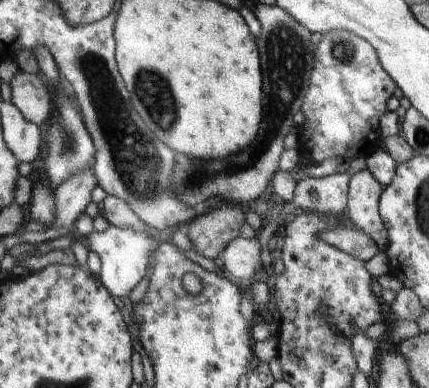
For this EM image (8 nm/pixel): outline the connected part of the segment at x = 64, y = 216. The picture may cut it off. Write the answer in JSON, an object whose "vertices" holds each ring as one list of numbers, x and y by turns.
{"vertices":[[94,169,84,170,79,174,76,174,71,180,63,183,56,189,56,217,53,227,67,230,70,234,71,229,77,225,77,221,81,219,81,215,85,214,87,207,91,205,93,201,93,191,97,189,99,185,98,177]]}

